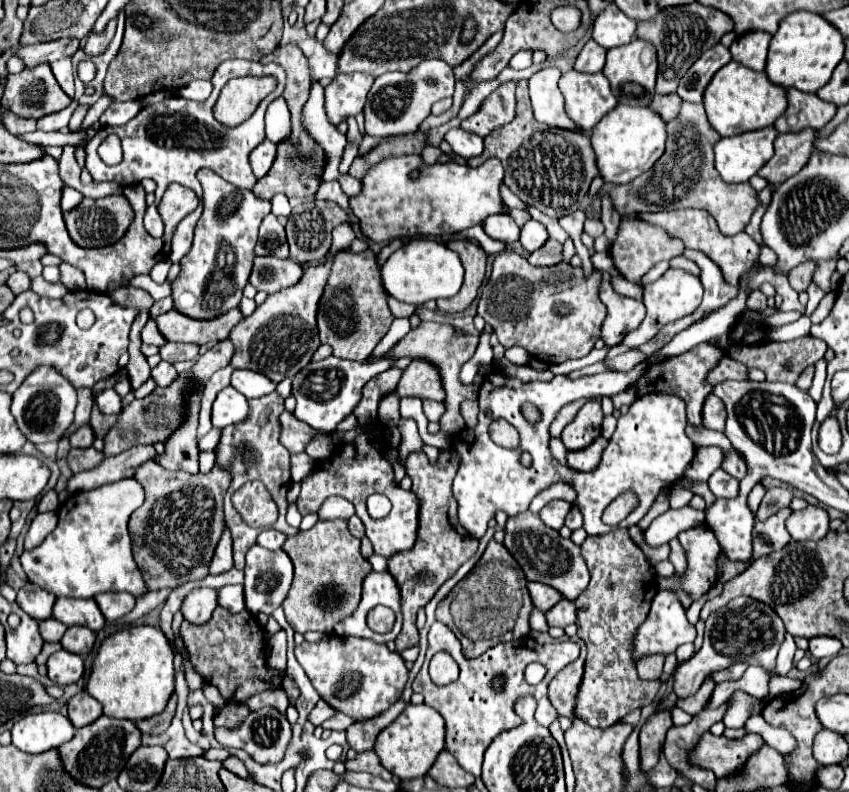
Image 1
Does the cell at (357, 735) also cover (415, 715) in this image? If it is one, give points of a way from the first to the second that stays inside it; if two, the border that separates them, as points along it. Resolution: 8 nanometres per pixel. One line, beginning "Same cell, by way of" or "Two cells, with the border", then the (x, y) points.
Two cells, with the border (373, 751), (374, 744), (376, 743), (378, 734), (382, 730), (385, 730), (404, 711), (404, 708), (406, 708), (407, 705)

